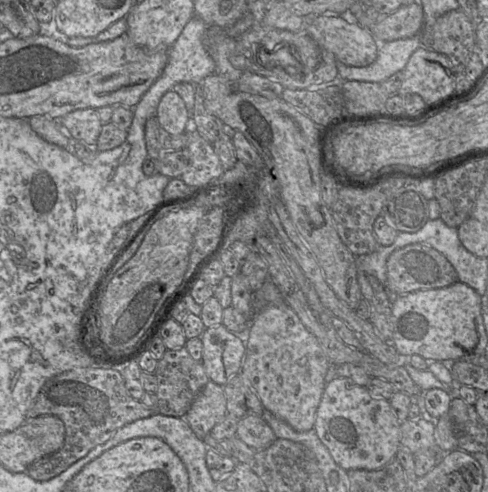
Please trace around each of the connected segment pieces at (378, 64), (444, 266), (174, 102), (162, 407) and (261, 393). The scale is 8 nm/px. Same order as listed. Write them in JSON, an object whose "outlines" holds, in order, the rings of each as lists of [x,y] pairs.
{"outlines":[[[[420,33],[411,38],[380,43],[376,60],[366,67],[347,66],[337,61],[339,77],[343,81],[382,83],[404,70],[411,55],[421,46]]],[[[414,243],[392,252],[387,259],[386,289],[398,296],[422,289],[446,287],[458,281],[457,273],[446,257],[433,247]]],[[[172,89],[161,98],[156,117],[161,128],[171,135],[183,134],[191,127],[191,115],[185,103]]],[[[187,349],[166,350],[154,372],[157,378],[157,412],[166,416],[184,417],[203,387],[210,380],[202,361],[194,360]]],[[[286,302],[269,304],[259,312],[255,312],[245,335],[238,336],[246,346],[240,373],[249,381],[263,407],[284,420],[296,431],[313,429],[316,412],[326,385],[325,376],[330,364],[317,338],[305,328],[297,314]]]]}

